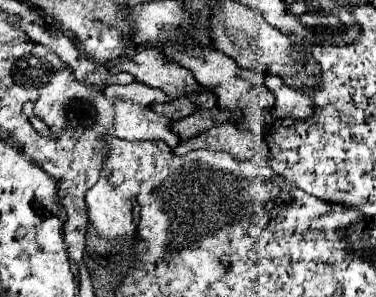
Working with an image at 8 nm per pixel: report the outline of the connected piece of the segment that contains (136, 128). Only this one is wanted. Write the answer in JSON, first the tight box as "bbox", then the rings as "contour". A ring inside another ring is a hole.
{"bbox":[111,102,181,148],"contour":[[[115,102],[115,124],[111,134],[123,140],[163,140],[175,148],[181,140],[169,128],[171,120],[151,108],[141,108],[133,102]]]}

